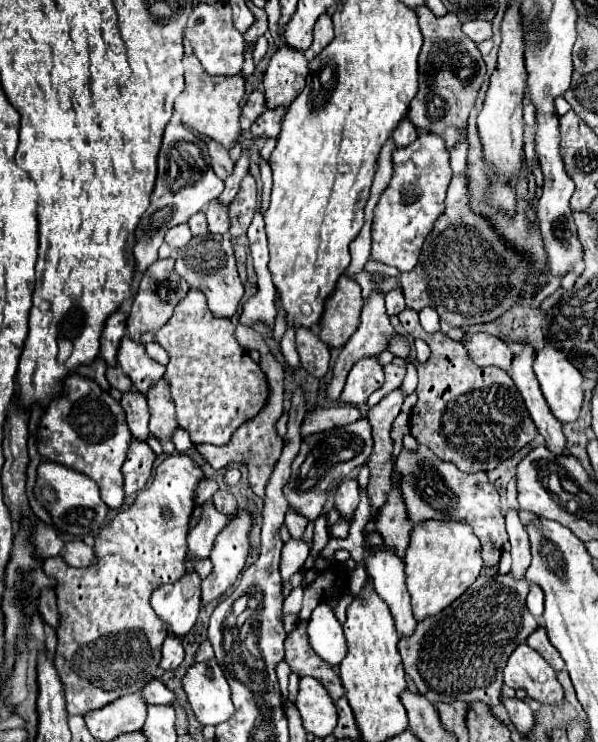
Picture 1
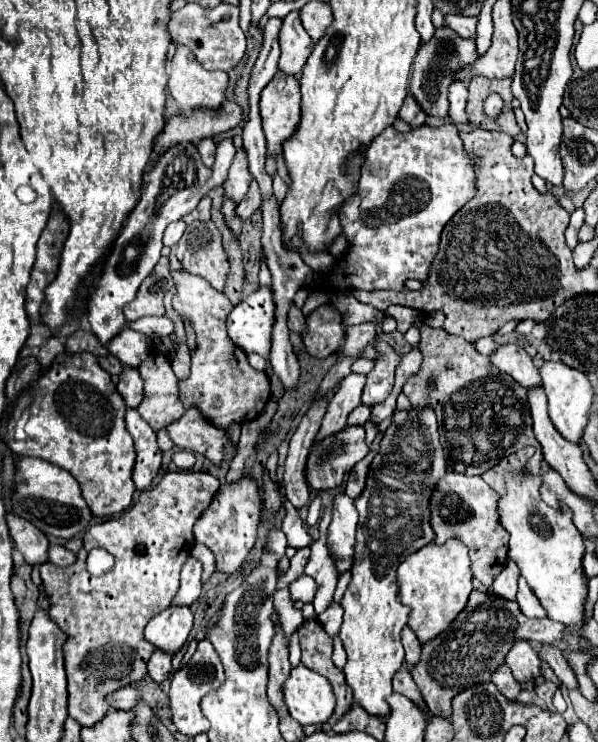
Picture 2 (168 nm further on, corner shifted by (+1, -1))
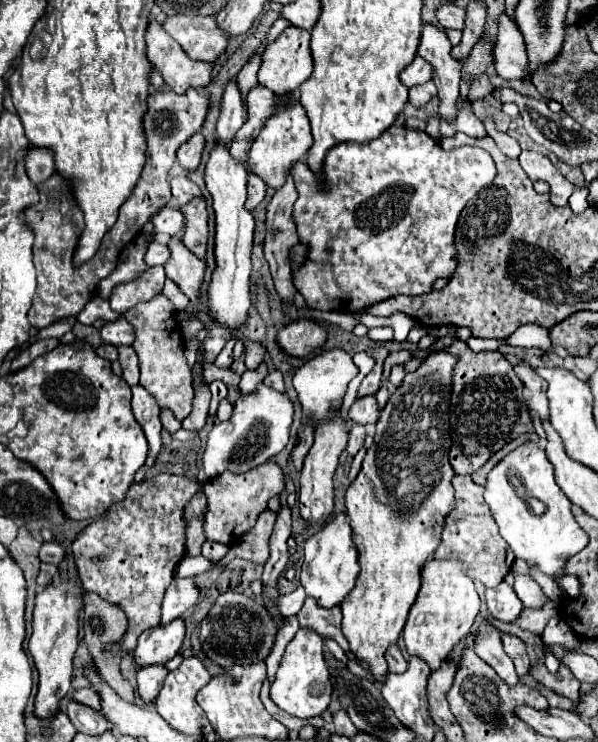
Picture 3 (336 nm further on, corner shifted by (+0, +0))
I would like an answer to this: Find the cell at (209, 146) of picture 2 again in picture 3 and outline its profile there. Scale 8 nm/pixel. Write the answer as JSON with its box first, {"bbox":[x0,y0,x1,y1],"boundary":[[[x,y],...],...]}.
{"bbox":[178,133,204,171],"boundary":[[[194,133],[194,137],[190,137],[190,141],[186,141],[184,145],[178,147],[178,163],[188,169],[194,171],[200,165],[200,157],[202,157],[202,149],[204,149],[204,137],[202,133]]]}

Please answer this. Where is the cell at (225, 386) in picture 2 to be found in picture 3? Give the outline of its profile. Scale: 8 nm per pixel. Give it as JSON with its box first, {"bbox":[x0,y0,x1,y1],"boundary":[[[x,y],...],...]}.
{"bbox":[164,237,204,301],"boundary":[[[170,237],[168,249],[170,259],[164,263],[166,275],[178,283],[190,301],[198,301],[198,289],[204,277],[204,261],[194,257],[194,253],[182,245],[180,237]]]}

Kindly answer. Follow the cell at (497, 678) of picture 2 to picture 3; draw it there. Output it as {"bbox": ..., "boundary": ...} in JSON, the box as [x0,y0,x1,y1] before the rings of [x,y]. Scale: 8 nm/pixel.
{"bbox":[472,623,518,685],"boundary":[[[480,623],[472,631],[472,637],[474,637],[474,651],[478,653],[478,657],[484,659],[490,667],[494,667],[494,671],[508,685],[516,685],[518,683],[518,675],[514,671],[514,663],[510,661],[510,657],[502,649],[500,631],[492,623]]]}

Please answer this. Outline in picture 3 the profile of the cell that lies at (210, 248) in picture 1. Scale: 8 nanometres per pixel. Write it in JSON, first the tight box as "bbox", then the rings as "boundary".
{"bbox":[180,197,208,259],"boundary":[[[202,197],[192,199],[188,205],[180,207],[184,215],[184,245],[200,259],[204,259],[208,243],[208,211]]]}

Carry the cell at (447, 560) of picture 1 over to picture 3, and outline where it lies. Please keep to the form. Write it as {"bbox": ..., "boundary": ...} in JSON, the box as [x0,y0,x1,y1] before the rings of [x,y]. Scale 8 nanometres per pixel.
{"bbox":[404,561,480,671],"boundary":[[[428,561],[422,567],[422,589],[404,625],[406,651],[420,657],[430,665],[432,671],[436,671],[448,659],[454,645],[464,641],[464,637],[470,633],[478,609],[480,597],[472,579],[466,575],[466,565],[462,561]]]}

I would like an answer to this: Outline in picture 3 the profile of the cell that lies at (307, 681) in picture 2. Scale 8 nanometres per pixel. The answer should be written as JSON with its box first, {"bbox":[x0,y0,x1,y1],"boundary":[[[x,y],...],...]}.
{"bbox":[270,629,332,719],"boundary":[[[300,629],[294,635],[294,639],[286,645],[276,679],[270,687],[270,699],[282,711],[300,719],[310,719],[326,711],[332,699],[332,681],[330,681],[330,671],[324,661],[324,643],[316,633]]]}

